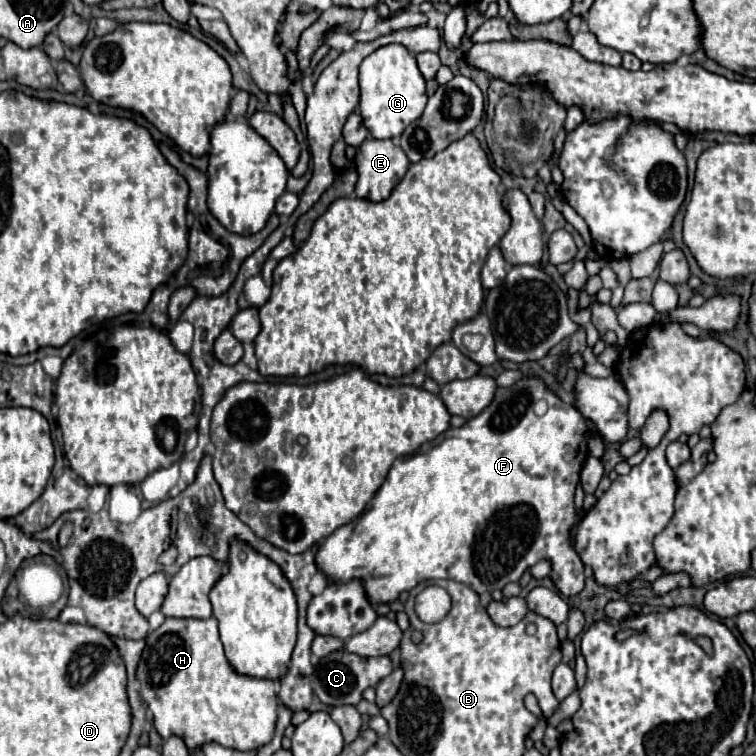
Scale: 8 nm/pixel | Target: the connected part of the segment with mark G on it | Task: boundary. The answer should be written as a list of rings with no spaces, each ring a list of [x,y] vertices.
[[[398,43],[384,45],[370,53],[360,65],[360,115],[374,139],[394,139],[422,115],[426,107],[426,81],[414,55]]]

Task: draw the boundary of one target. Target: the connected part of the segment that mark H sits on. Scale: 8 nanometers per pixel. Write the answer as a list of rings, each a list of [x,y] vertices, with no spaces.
[[[168,617],[156,631],[146,637],[146,647],[142,661],[138,665],[136,677],[140,681],[140,695],[146,701],[150,713],[154,715],[154,725],[158,733],[168,739],[170,735],[180,735],[188,749],[198,749],[208,741],[216,741],[224,747],[238,751],[260,749],[274,737],[278,695],[272,679],[258,679],[240,675],[228,663],[222,641],[218,637],[218,621],[210,619],[176,619]]]

